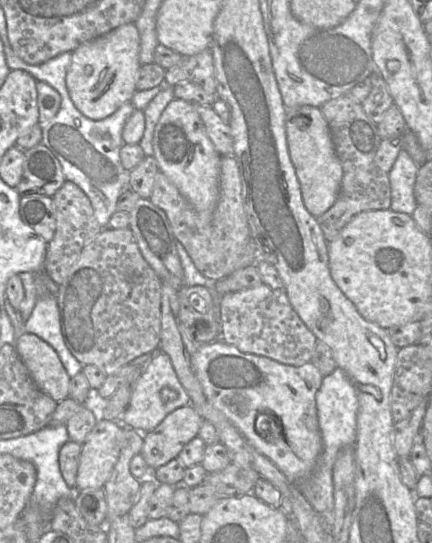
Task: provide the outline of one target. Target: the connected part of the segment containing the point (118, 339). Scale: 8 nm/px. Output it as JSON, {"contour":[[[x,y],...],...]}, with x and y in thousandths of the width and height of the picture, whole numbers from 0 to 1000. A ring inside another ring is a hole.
{"contour":[[[238,420],[188,462],[148,519],[134,527],[141,613],[164,652],[190,672],[220,672],[245,692],[313,659],[363,645],[373,626],[373,516],[326,468],[301,420]]]}

